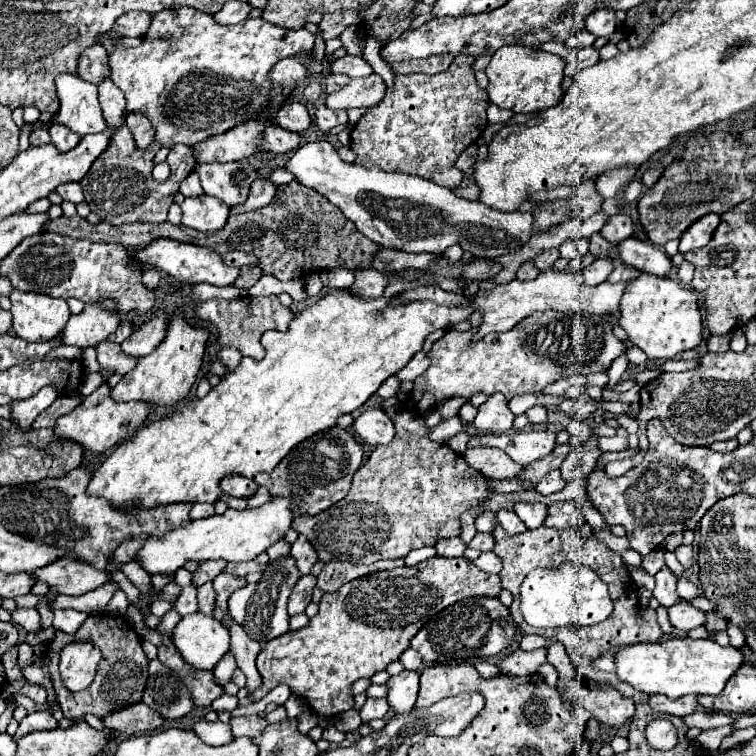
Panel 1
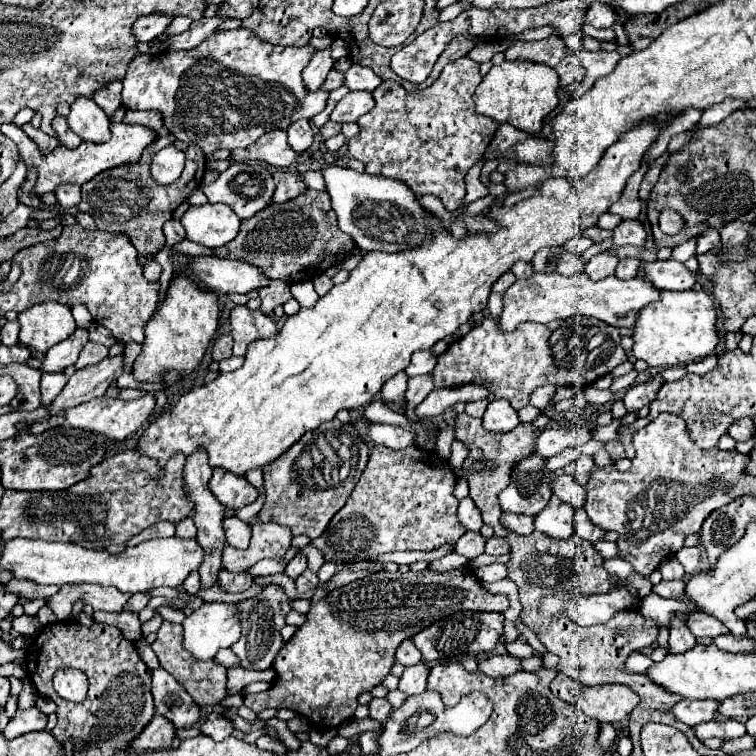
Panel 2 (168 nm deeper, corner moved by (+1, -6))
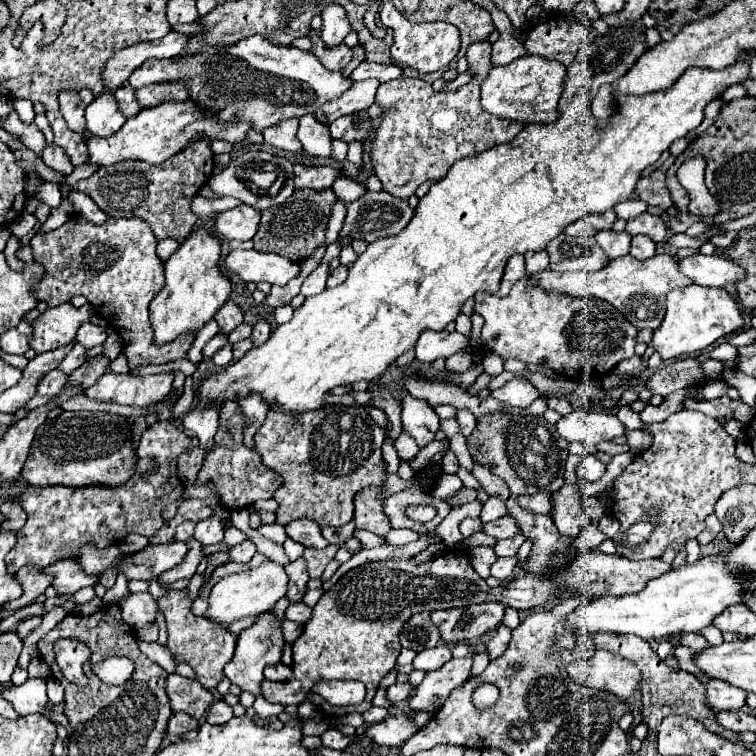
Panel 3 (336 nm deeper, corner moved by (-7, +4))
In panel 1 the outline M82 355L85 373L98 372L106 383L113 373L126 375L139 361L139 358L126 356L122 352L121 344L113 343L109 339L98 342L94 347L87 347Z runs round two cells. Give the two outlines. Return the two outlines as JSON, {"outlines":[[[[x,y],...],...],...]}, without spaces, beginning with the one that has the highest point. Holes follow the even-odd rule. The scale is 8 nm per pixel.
{"outlines":[[[[109,339],[98,342],[95,347],[97,361],[99,361],[101,367],[110,370],[114,374],[126,375],[131,369],[134,369],[134,366],[139,361],[139,358],[126,356],[122,352],[121,344],[113,343]]],[[[87,347],[83,350],[84,361],[82,361],[82,366],[84,367],[85,373],[94,373],[98,372],[103,377],[104,382],[108,382],[108,379],[112,376],[113,372],[110,370],[105,370],[97,361],[97,354],[94,347]]]]}

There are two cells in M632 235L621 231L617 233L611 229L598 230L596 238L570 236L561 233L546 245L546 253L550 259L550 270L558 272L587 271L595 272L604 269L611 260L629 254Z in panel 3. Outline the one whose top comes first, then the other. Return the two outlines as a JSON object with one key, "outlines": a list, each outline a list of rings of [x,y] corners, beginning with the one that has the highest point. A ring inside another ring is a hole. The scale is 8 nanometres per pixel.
{"outlines":[[[[611,229],[598,230],[596,241],[603,248],[609,258],[616,259],[629,254],[632,235],[621,231],[617,233]]],[[[561,233],[546,245],[550,259],[550,270],[558,272],[604,269],[611,258],[606,256],[594,237],[570,236]]]]}

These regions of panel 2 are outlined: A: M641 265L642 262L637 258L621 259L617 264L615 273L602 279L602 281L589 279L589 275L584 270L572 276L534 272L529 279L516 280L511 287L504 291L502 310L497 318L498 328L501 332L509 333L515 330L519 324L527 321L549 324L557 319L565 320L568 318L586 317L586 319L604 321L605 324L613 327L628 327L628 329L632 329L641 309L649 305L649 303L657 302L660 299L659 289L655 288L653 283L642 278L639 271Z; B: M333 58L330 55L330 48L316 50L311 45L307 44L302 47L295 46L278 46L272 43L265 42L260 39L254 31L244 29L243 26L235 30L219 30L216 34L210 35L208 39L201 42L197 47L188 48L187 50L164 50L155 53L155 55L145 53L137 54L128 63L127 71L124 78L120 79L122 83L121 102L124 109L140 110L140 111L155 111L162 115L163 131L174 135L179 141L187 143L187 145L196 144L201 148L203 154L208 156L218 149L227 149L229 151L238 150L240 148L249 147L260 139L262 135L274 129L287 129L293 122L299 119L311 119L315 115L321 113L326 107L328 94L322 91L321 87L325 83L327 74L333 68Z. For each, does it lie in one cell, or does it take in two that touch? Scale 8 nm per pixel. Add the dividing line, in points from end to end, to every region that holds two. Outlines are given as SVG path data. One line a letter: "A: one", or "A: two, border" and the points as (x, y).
A: two, border (613, 274), (623, 279), (640, 275)
B: two, border (316, 50), (304, 66), (301, 78), (308, 90), (320, 90)

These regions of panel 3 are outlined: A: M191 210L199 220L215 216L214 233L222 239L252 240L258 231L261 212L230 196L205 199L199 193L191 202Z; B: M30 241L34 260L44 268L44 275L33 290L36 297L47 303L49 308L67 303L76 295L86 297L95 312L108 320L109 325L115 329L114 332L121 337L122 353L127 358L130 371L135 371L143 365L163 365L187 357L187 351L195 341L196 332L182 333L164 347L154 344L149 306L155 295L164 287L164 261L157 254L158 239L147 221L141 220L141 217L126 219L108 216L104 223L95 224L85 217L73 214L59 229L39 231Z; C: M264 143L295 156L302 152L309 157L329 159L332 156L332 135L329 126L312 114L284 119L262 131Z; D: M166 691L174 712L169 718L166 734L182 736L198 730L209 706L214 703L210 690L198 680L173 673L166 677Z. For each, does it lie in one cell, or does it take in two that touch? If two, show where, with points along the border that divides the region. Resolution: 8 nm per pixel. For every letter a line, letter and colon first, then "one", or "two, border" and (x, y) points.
A: two, border (242, 204), (219, 212), (215, 216)
B: one
C: two, border (300, 118), (296, 136), (302, 151)
D: two, border (174, 712), (182, 711), (201, 721)

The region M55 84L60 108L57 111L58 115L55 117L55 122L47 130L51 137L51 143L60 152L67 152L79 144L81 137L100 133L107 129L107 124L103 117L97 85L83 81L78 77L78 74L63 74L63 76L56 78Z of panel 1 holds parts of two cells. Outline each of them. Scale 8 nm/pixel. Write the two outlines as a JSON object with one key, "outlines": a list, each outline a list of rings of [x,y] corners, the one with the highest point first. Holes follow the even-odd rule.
{"outlines":[[[[63,74],[55,80],[57,88],[57,96],[60,103],[60,108],[56,123],[64,124],[70,128],[73,133],[78,133],[81,137],[89,134],[97,134],[107,129],[106,120],[103,117],[101,103],[99,101],[99,89],[97,85],[83,81],[77,75]]],[[[54,122],[49,128],[51,137],[51,143],[60,150],[60,152],[67,152],[70,149],[74,149],[81,140],[81,135],[73,133],[70,128],[64,126],[64,124]]]]}

